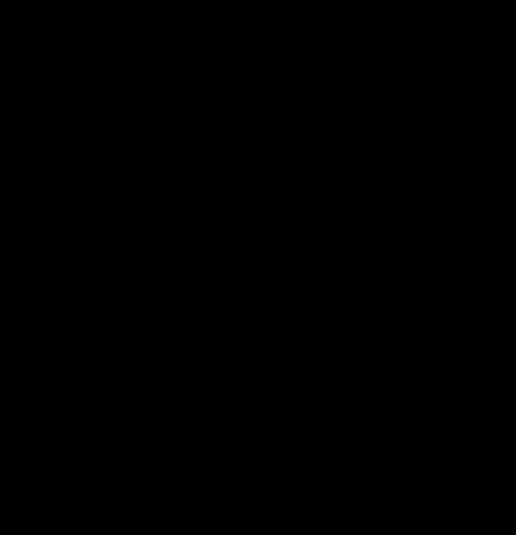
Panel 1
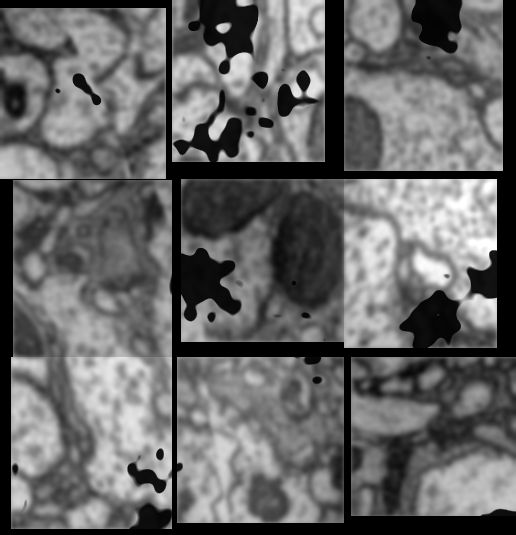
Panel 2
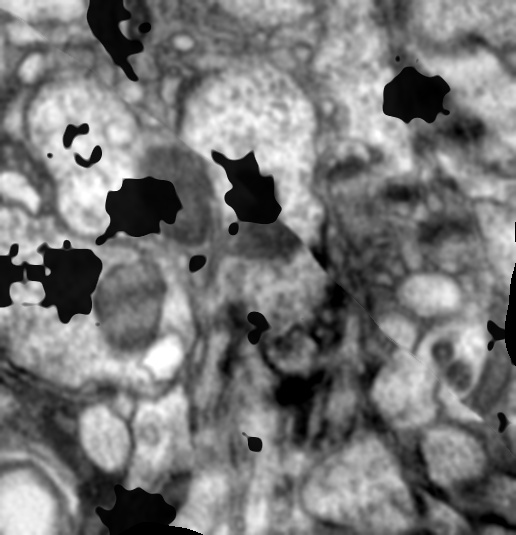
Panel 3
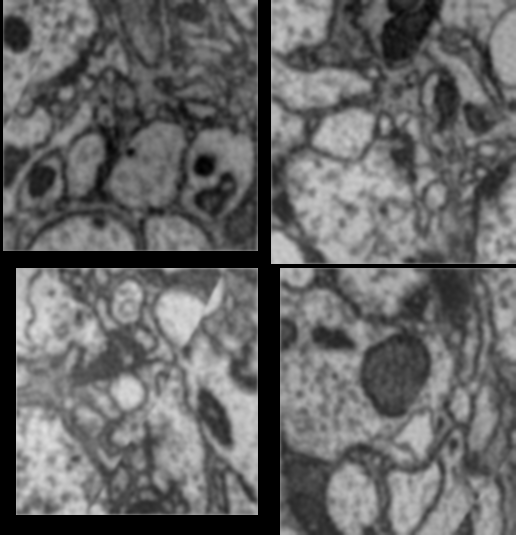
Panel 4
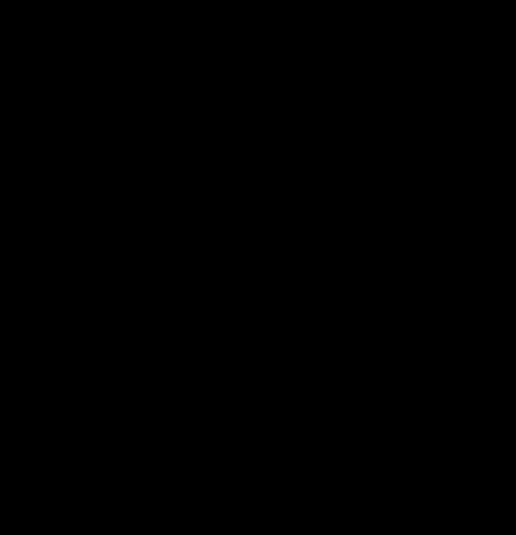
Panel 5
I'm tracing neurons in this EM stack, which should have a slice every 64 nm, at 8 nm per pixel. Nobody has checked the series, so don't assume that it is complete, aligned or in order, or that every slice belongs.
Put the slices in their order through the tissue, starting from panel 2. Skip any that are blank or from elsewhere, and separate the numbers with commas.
2, 3, 4

